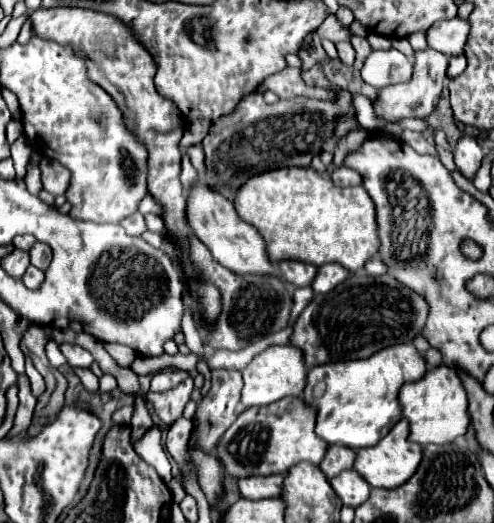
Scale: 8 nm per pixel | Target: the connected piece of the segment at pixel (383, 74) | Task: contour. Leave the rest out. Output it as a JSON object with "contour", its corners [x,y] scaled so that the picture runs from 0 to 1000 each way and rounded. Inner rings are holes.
{"contour":[[[802,94],[753,98],[733,128],[733,151],[761,170],[818,159],[830,147],[834,147],[834,117]]]}

